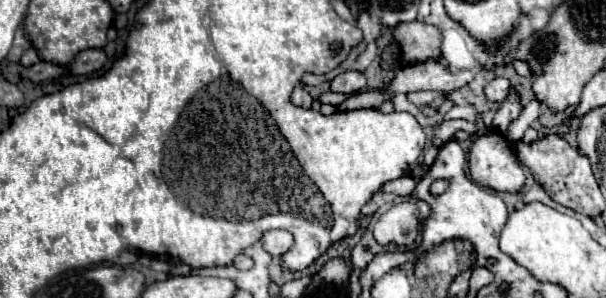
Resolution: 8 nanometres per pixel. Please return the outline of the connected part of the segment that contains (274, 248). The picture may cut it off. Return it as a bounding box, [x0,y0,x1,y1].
[260,230,292,256]

